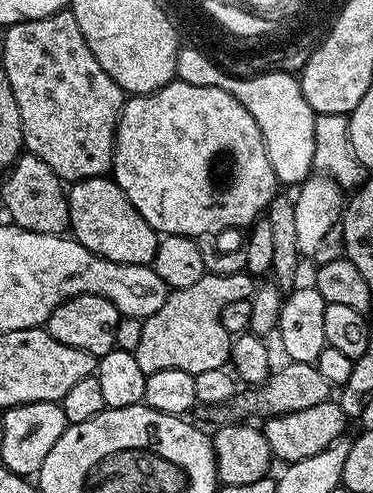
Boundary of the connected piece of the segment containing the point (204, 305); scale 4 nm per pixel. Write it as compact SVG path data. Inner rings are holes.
M243 270L225 275L205 273L200 280L194 282L194 285L169 290L162 309L158 309L158 313L145 319L142 325L142 338L138 340L138 349L134 353L138 366L142 368L142 373L149 375L158 373L158 369L182 369L182 373L196 376L198 373L206 373L209 369L224 367L232 358L233 336L229 335L222 325L220 320L222 309L226 309L230 301L251 299L256 293L257 286L257 280L248 271Z

